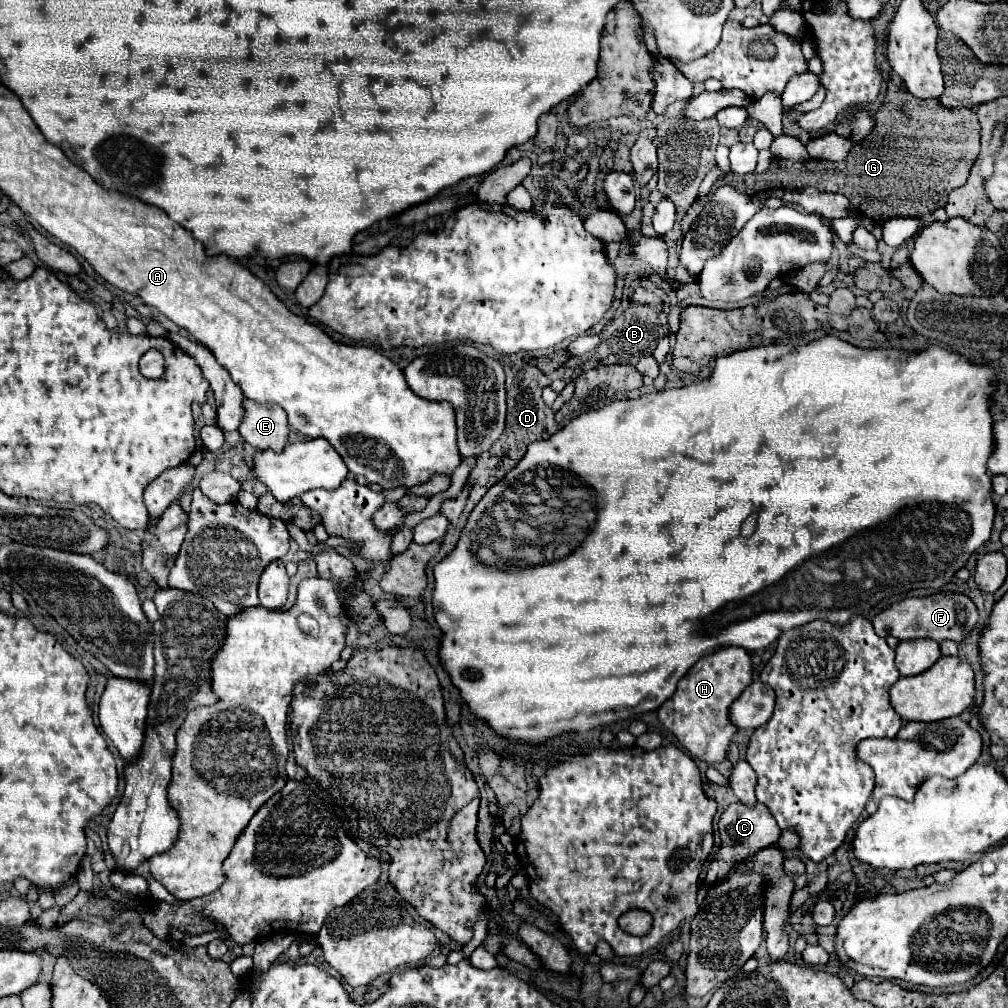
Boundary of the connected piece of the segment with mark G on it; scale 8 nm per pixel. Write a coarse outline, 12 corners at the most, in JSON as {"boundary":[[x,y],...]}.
{"boundary":[[887,82],[845,162],[773,158],[741,194],[839,192],[873,222],[923,218],[979,156],[971,108]]}

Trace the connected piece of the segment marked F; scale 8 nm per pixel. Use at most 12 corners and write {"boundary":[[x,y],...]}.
{"boundary":[[963,594],[905,598],[873,618],[879,636],[961,642],[977,606]]}

